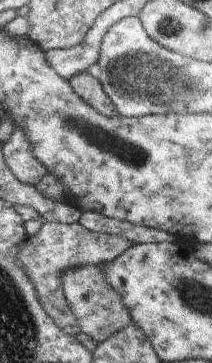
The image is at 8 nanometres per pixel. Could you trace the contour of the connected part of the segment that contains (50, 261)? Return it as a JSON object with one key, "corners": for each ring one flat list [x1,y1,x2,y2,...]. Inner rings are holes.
{"corners":[[79,222,72,224,43,223,35,236,25,236,18,245,18,262,24,267,35,286,37,299,45,313,51,317,65,333,75,336,81,333,81,328,67,303,60,282,60,275,68,269,86,265,106,264,119,257,131,243,119,236,102,234,85,229]]}

